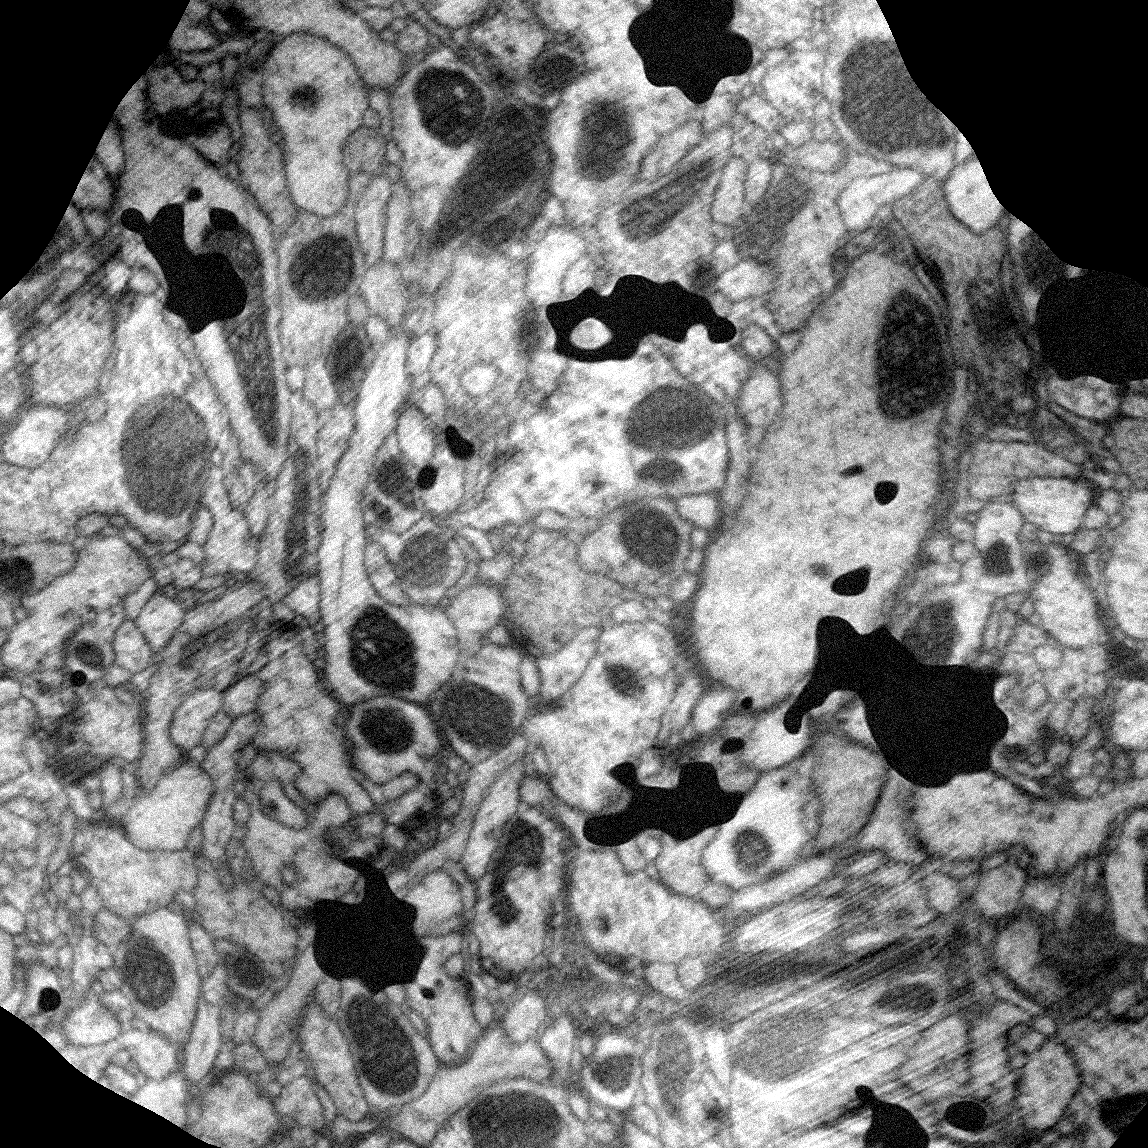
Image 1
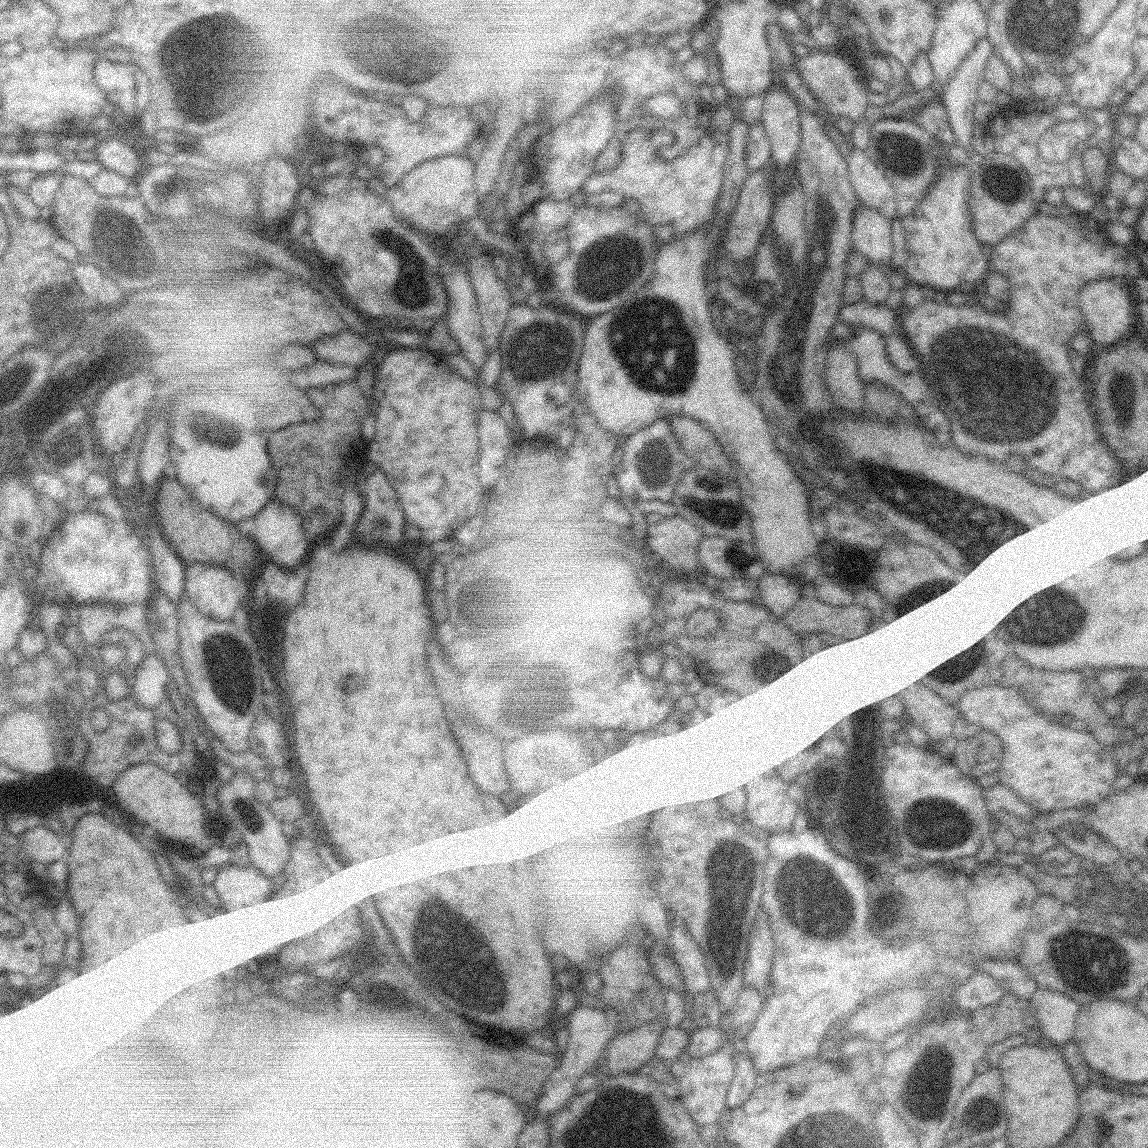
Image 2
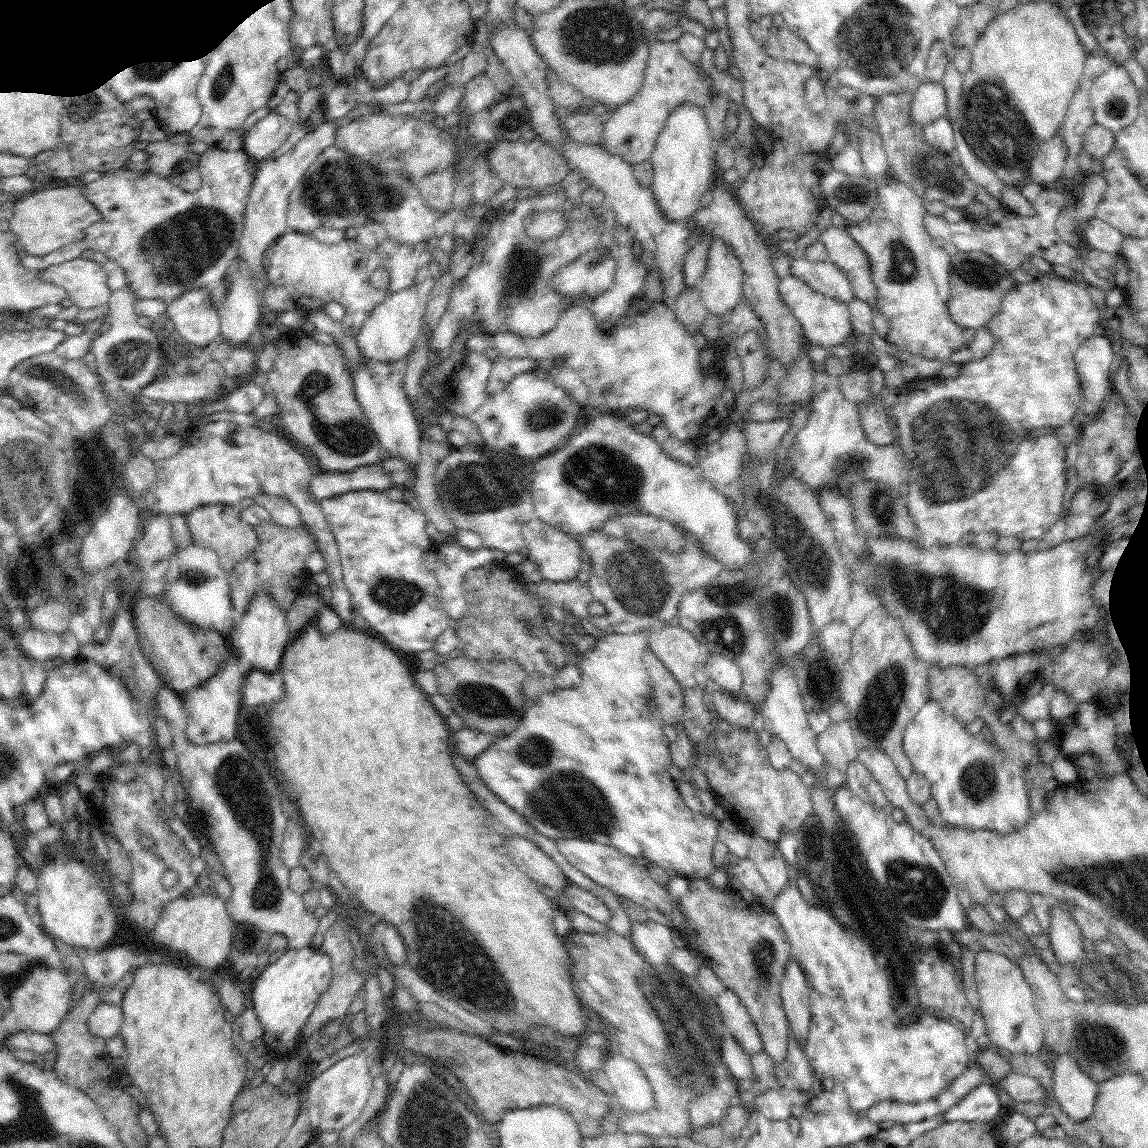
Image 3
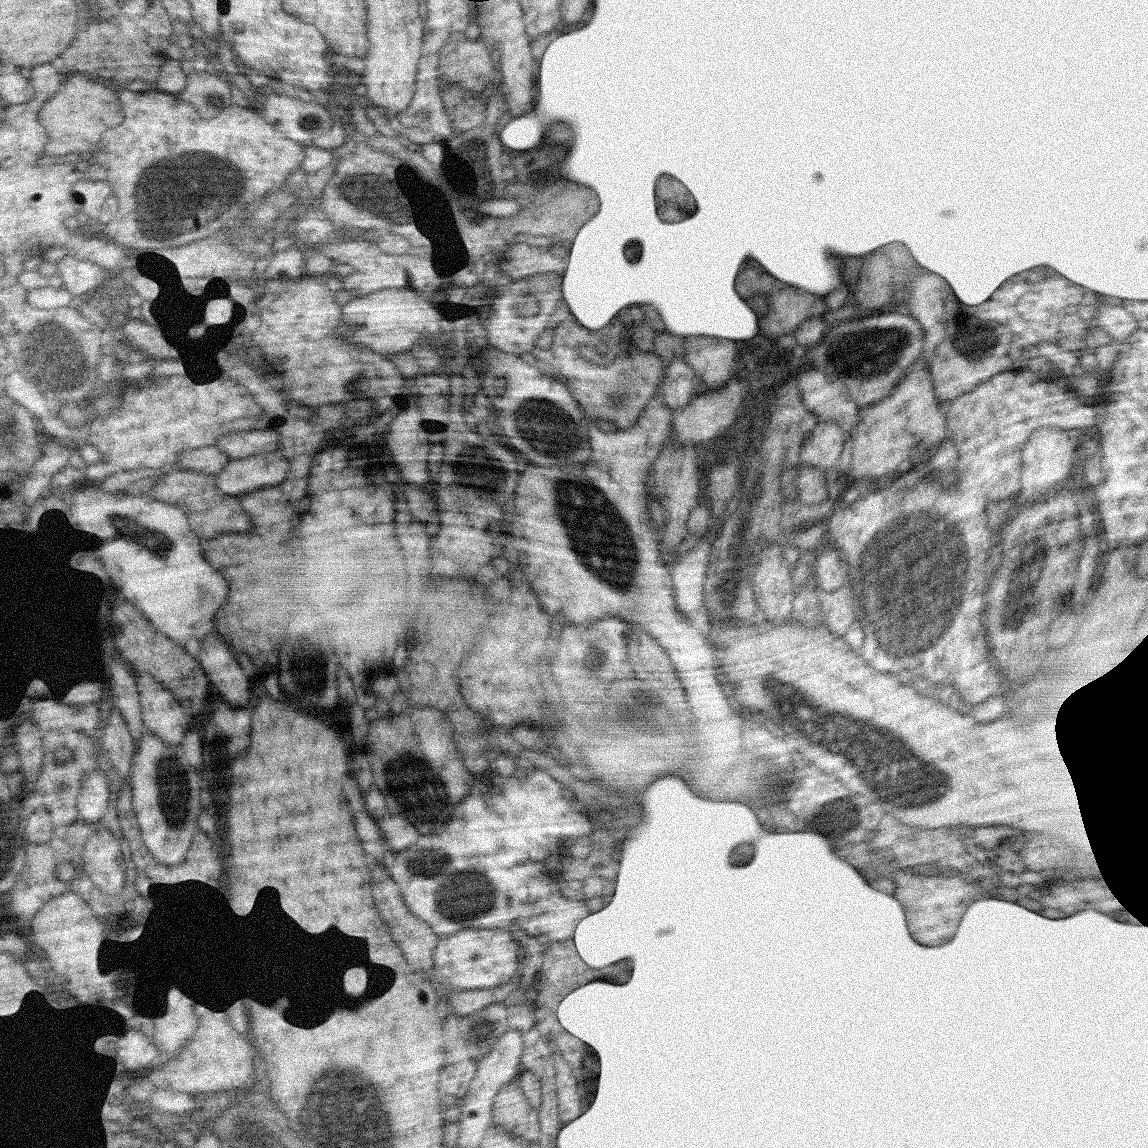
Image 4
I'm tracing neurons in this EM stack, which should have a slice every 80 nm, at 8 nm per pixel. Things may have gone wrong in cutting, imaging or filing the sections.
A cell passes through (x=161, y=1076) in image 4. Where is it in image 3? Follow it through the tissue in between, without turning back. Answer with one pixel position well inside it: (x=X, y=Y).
(x=335, y=1001)

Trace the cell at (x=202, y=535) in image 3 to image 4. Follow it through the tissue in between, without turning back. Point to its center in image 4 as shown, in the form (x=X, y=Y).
(x=210, y=514)

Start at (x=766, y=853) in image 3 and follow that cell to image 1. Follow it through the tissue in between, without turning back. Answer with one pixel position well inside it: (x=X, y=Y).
(x=560, y=248)

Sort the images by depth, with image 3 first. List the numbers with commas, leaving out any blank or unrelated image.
3, 1, 2, 4

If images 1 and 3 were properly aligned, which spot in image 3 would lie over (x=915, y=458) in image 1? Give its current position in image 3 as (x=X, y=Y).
(x=385, y=903)

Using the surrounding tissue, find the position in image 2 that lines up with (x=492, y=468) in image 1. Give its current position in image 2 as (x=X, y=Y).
(x=643, y=575)

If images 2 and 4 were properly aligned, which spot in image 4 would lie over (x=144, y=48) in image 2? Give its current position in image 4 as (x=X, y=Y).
(x=125, y=173)

